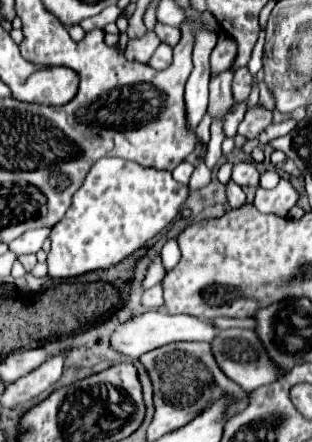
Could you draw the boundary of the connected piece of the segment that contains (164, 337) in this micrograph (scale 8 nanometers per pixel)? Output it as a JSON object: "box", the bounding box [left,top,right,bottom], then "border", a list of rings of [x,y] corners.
{"box":[111,310,219,358],"border":[[[159,310],[159,312],[145,312],[141,316],[131,318],[127,324],[119,326],[115,330],[115,334],[111,336],[111,346],[117,352],[121,352],[121,354],[125,354],[129,358],[139,358],[145,352],[151,352],[151,350],[161,348],[161,346],[171,344],[171,342],[201,342],[201,340],[205,340],[205,342],[211,344],[217,338],[217,332],[219,330],[209,320],[205,322],[205,320],[197,318],[197,316],[189,316],[189,314],[167,314],[167,312]]]}

